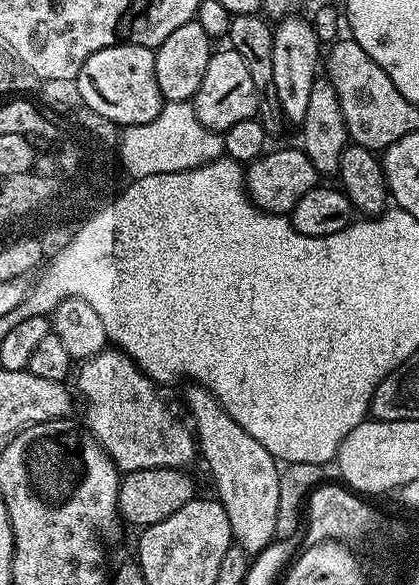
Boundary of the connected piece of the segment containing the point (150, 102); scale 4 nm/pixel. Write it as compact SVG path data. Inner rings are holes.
M116 44L91 54L75 81L80 103L120 126L146 124L161 113L159 82L155 82L154 49L138 44Z

